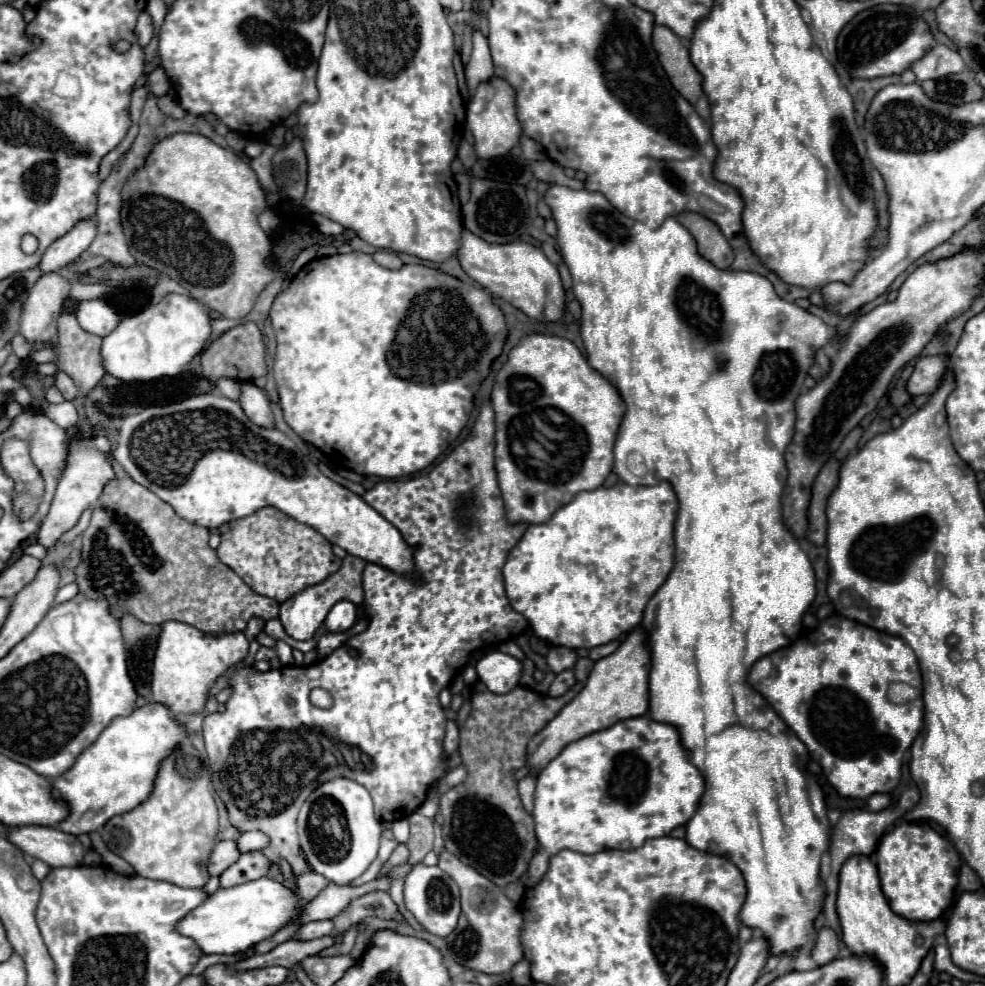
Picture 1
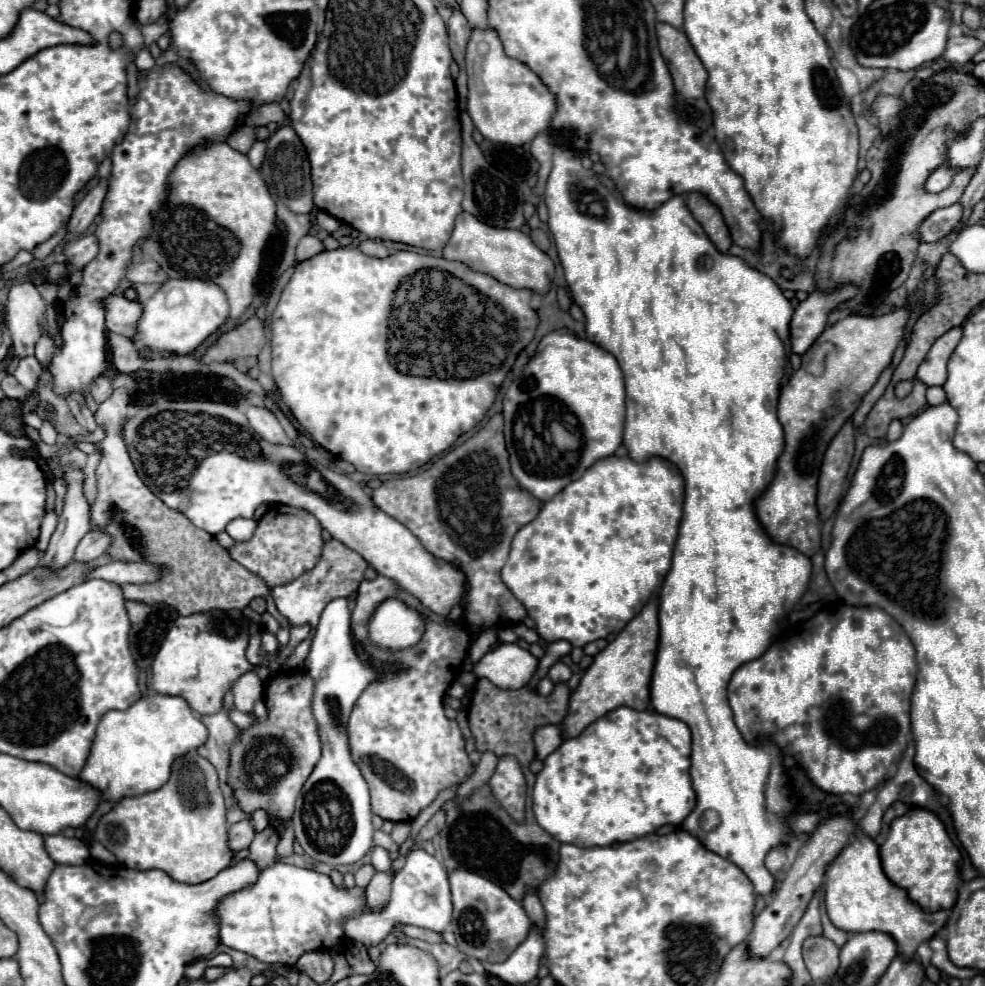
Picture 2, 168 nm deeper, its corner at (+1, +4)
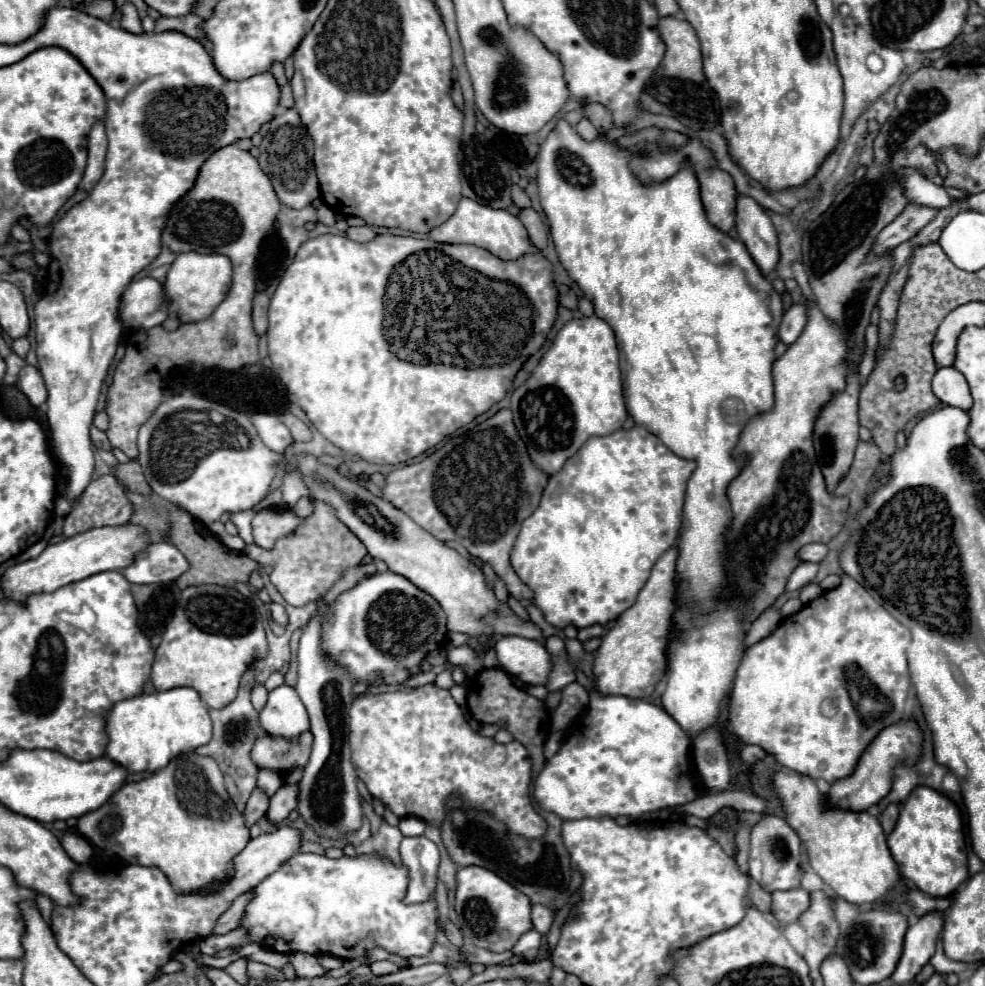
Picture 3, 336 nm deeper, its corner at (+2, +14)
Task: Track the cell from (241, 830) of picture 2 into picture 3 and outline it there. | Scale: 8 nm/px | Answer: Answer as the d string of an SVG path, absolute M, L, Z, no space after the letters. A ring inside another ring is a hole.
M255 789L247 801L247 807L243 811L243 819L245 819L245 825L251 827L255 825L267 811L267 805L269 805L269 797L261 791L261 789Z

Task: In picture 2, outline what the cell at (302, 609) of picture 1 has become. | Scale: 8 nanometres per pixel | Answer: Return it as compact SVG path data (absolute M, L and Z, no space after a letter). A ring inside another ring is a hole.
M336 539L324 541L320 561L316 563L314 569L306 571L304 575L300 575L300 577L294 579L292 583L286 583L286 585L280 585L280 587L274 587L274 589L272 589L274 603L276 603L278 611L280 611L292 625L304 625L304 623L308 623L308 625L316 627L320 613L324 611L324 607L326 607L332 599L350 597L350 595L358 589L366 567L368 567L368 563L366 563L356 551L348 549L344 543L340 543L340 541L336 541Z

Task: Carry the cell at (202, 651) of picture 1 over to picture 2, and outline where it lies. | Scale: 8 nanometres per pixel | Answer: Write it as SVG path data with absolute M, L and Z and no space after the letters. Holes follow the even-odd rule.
M208 611L178 617L168 631L160 651L152 663L152 689L160 695L184 697L200 715L214 715L224 707L224 695L234 681L252 671L254 665L246 659L248 619L242 611Z

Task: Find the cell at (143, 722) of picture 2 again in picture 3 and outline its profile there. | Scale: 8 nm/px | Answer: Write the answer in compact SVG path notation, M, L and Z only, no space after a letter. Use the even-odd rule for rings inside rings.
M175 687L169 691L157 691L157 693L149 693L149 695L143 693L139 697L115 703L105 719L105 731L109 737L107 749L105 749L107 759L121 765L129 773L143 773L143 771L155 773L155 771L163 769L171 761L171 757L205 745L211 739L211 719L207 713L207 705L201 701L201 697L199 697L199 693L195 693L195 689Z

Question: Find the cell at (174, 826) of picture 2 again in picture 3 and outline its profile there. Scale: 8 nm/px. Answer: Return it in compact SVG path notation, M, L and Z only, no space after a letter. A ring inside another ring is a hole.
M175 757L151 777L123 785L103 807L79 817L77 823L79 833L93 845L113 851L127 863L163 869L179 893L227 879L231 859L251 839L241 813L227 797L217 761L205 757L205 767L201 767L185 759Z

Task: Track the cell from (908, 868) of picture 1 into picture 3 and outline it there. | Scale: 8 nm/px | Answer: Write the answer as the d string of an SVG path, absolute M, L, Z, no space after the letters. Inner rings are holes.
M915 787L909 795L909 799L901 805L901 815L897 819L895 829L887 837L887 845L891 849L891 855L899 867L899 873L903 879L913 883L919 891L931 895L931 897L949 897L967 877L967 853L965 853L965 839L963 839L963 825L957 807L939 791L931 787Z

